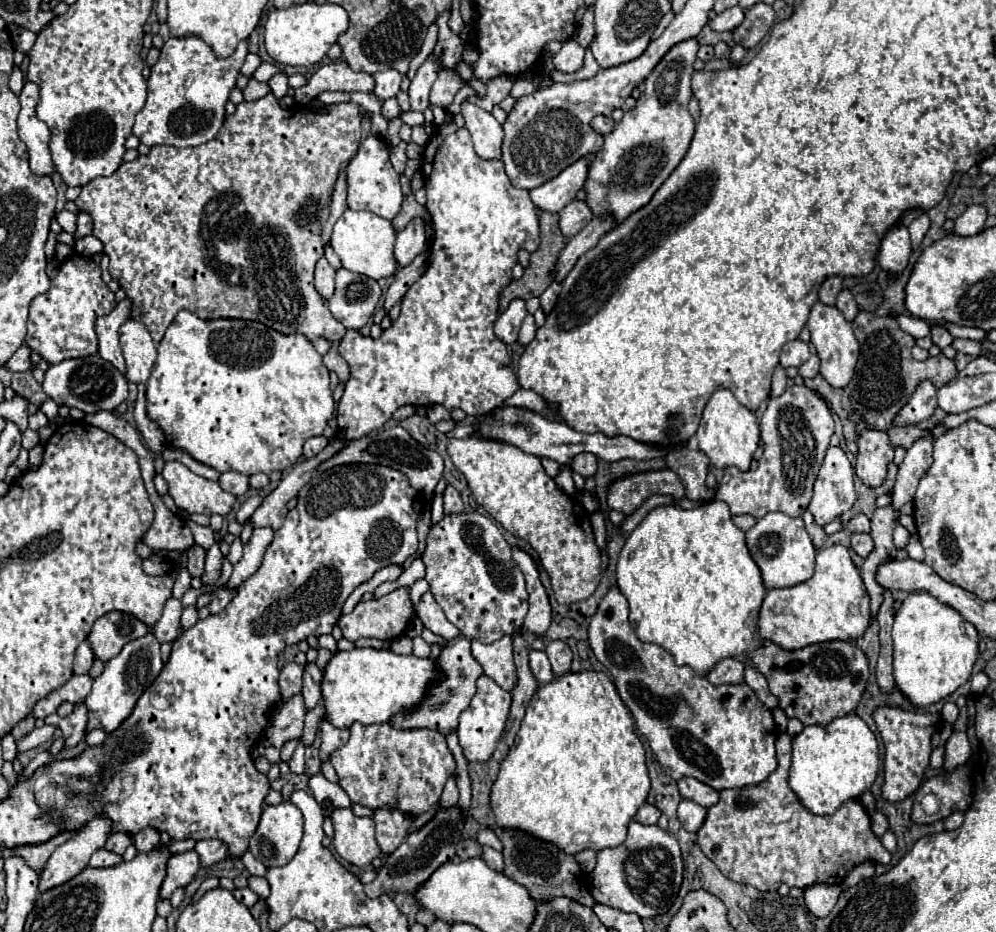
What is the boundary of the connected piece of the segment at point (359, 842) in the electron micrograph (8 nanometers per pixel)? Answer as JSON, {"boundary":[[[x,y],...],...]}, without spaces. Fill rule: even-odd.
{"boundary":[[[337,808],[331,814],[331,822],[335,828],[333,846],[343,860],[355,866],[367,866],[379,856],[375,822],[371,818],[355,816],[351,808]]]}

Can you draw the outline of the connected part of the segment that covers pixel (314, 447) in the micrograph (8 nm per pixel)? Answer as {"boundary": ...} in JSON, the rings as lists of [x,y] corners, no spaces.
{"boundary":[[[325,436],[309,438],[309,440],[305,442],[305,446],[303,446],[303,456],[305,456],[305,458],[315,456],[317,452],[321,452],[321,450],[327,446],[327,442],[329,442],[329,438],[325,438]]]}

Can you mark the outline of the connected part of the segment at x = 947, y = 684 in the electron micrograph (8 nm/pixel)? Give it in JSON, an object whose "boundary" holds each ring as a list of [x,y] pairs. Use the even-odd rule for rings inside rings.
{"boundary":[[[927,592],[909,594],[893,624],[893,680],[895,686],[909,698],[913,706],[931,706],[949,694],[953,694],[971,676],[977,660],[979,634],[971,622],[967,622],[951,606],[943,606],[935,596]]]}

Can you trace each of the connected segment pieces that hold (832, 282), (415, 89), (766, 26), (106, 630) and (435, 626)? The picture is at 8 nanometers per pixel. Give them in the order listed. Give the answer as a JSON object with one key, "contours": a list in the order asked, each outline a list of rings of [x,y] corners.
{"contours":[[[[829,276],[829,278],[825,278],[825,282],[821,284],[819,300],[821,300],[823,304],[833,306],[839,292],[841,292],[841,278],[839,278],[839,276]]],[[[429,56],[421,64],[421,68],[417,70],[417,74],[415,74],[415,78],[411,80],[411,86],[409,86],[411,110],[423,112],[429,106],[429,90],[431,90],[431,84],[435,82],[439,70],[441,70],[441,64],[433,56]]],[[[757,2],[745,12],[745,20],[739,28],[733,30],[733,38],[745,48],[755,48],[761,42],[761,38],[771,30],[773,22],[775,10],[765,2]]],[[[107,612],[105,616],[95,620],[87,640],[95,658],[107,662],[117,656],[127,642],[141,638],[147,632],[149,628],[135,616],[123,612]]],[[[425,592],[417,604],[417,616],[423,622],[425,628],[429,628],[433,634],[445,638],[445,640],[453,640],[457,638],[461,632],[457,626],[453,626],[447,616],[443,614],[443,610],[439,608],[439,604],[435,602],[431,592]]]]}

